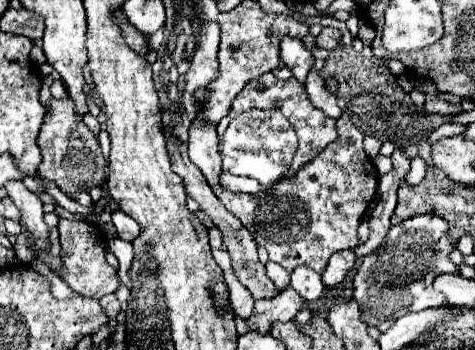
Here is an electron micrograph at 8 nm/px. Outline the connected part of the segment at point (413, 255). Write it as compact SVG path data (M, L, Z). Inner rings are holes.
M420 214L392 226L386 240L362 260L354 276L354 298L360 304L362 320L368 326L376 326L388 318L438 306L432 280L444 272L458 274L458 266L450 260L454 248L456 244L450 240L446 220L440 216Z

